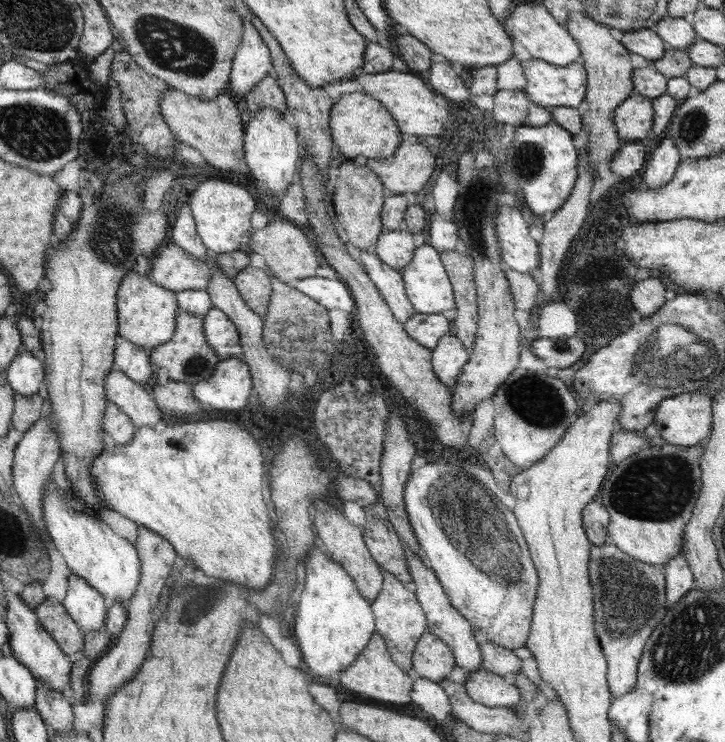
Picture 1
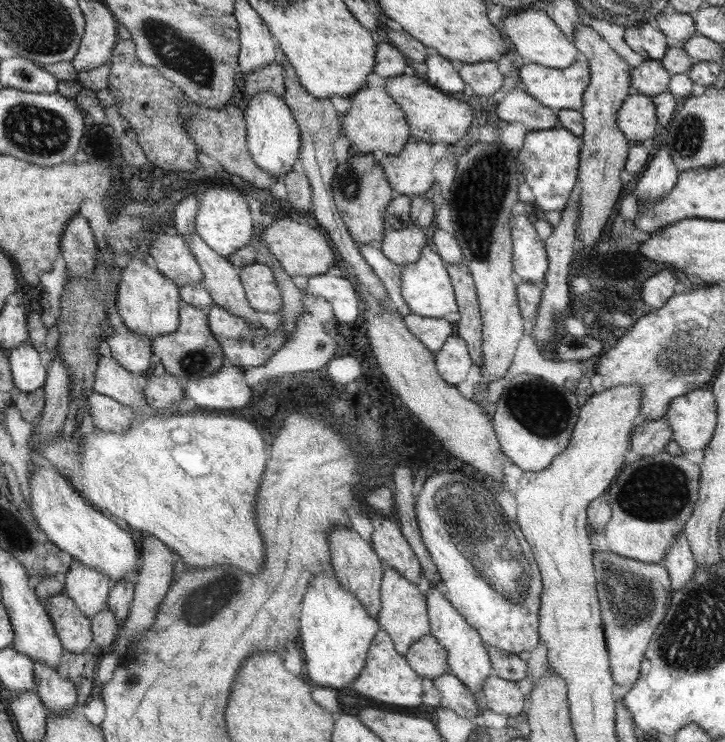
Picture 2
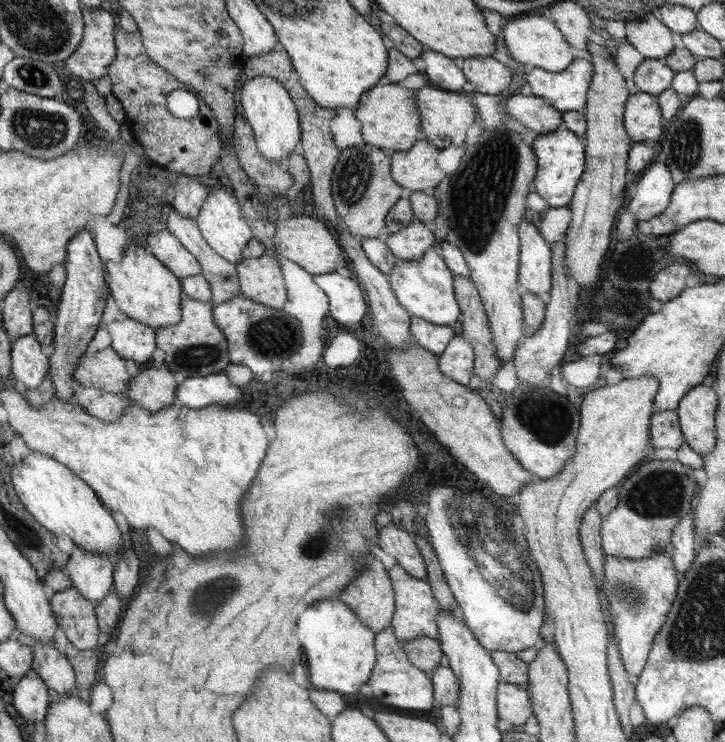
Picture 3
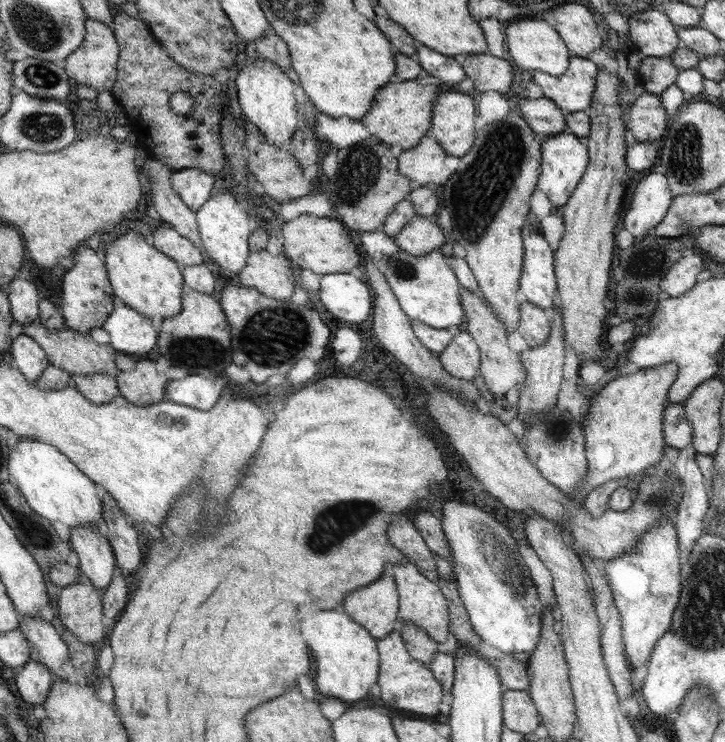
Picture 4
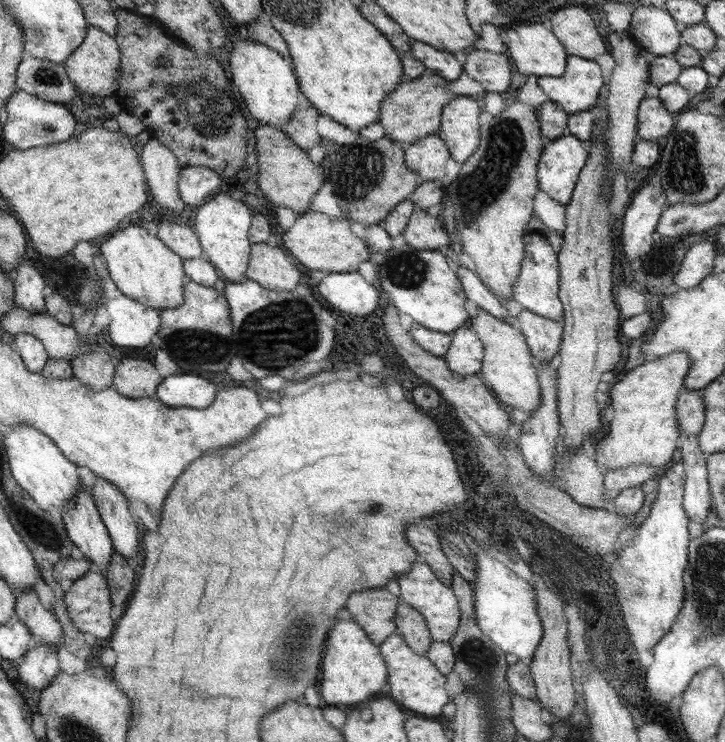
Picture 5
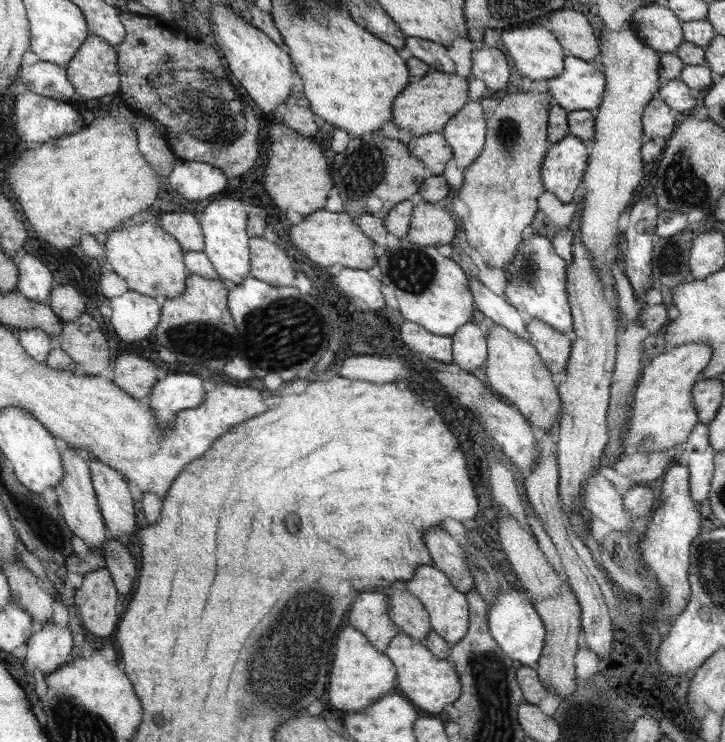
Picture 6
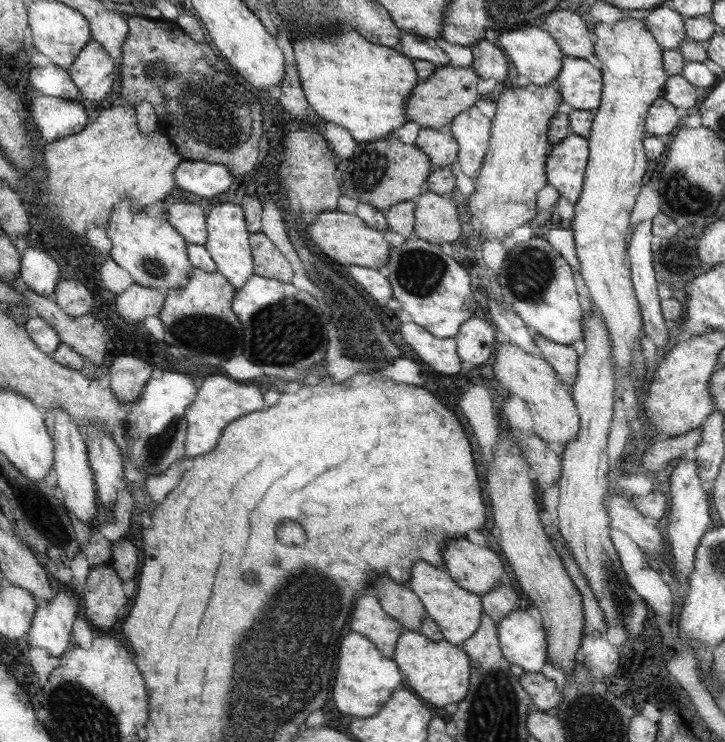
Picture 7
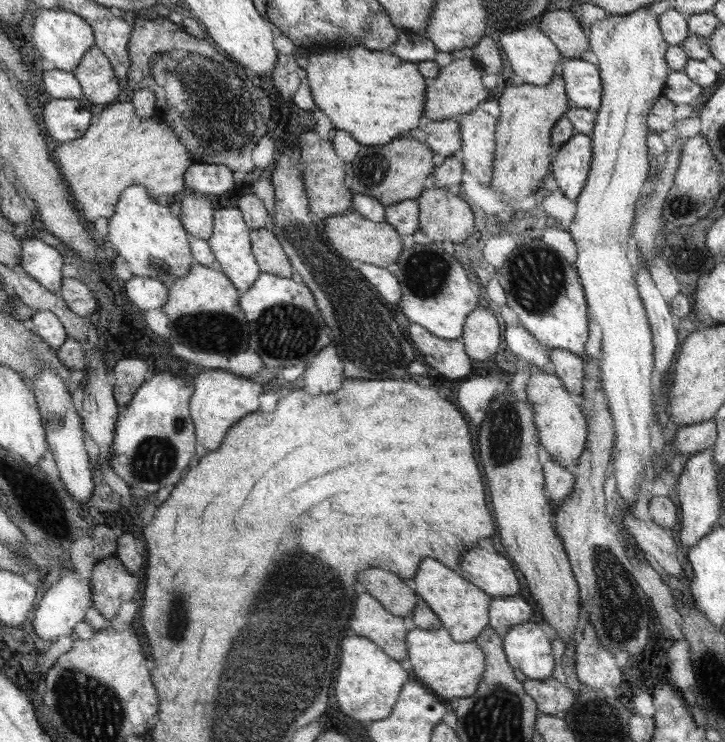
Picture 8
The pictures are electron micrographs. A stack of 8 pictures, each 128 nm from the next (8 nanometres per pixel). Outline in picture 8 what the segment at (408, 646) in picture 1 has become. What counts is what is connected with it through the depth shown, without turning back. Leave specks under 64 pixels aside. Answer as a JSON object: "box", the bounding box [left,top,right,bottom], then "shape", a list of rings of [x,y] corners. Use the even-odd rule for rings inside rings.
{"box":[410,558,492,642],"shape":[[[433,558],[421,560],[417,574],[410,581],[417,596],[428,604],[439,618],[444,629],[448,629],[454,641],[473,642],[489,627],[489,608],[492,597],[482,592],[476,584],[463,577],[460,572],[451,569]]]}

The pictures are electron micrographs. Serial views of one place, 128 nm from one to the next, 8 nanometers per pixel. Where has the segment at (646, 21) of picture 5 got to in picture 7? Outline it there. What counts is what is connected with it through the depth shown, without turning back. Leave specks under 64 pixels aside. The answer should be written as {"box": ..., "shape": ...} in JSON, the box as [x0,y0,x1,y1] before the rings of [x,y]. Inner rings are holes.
{"box":[644,4,688,50],"shape":[[[663,4],[649,11],[644,20],[656,37],[658,44],[666,50],[679,50],[681,43],[688,39],[685,32],[685,17],[676,12],[671,6]]]}

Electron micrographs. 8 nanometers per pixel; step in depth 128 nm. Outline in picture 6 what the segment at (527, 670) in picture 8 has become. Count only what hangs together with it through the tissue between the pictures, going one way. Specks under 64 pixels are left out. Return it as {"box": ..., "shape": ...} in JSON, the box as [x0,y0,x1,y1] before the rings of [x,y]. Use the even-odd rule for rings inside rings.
{"box":[489,587,544,669],"shape":[[[508,587],[508,590],[501,590],[489,605],[489,628],[494,641],[500,646],[502,652],[512,661],[520,661],[522,665],[531,666],[533,669],[540,661],[540,654],[544,646],[544,624],[536,610],[532,608],[532,602],[528,604],[520,590],[515,587]]]}

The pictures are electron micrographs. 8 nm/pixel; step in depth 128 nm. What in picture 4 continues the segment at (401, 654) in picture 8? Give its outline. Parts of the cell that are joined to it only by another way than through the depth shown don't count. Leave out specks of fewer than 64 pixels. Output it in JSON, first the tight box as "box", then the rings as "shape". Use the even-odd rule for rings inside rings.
{"box":[342,574,400,641],"shape":[[[383,574],[365,587],[350,591],[342,611],[365,626],[378,641],[397,630],[400,618],[400,593],[397,581]]]}

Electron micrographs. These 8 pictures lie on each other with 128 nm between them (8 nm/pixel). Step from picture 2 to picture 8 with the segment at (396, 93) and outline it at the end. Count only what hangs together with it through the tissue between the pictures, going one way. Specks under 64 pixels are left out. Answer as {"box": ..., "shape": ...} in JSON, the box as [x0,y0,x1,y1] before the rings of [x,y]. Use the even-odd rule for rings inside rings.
{"box":[458,109,497,184],"shape":[[[482,109],[469,112],[458,118],[461,125],[460,160],[464,168],[480,180],[490,184],[494,177],[497,138],[494,136],[496,118]]]}

